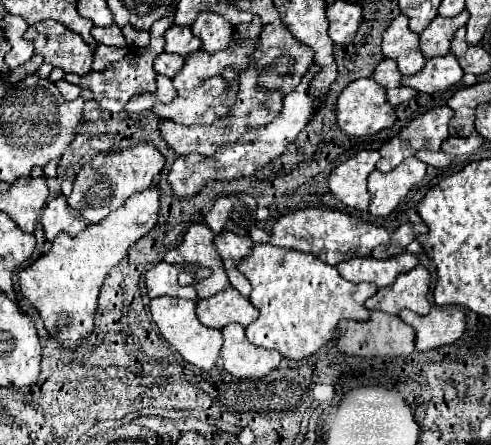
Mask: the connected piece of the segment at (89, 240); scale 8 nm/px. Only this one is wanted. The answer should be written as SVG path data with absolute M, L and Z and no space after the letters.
M153 184L131 196L127 204L111 212L99 224L89 224L79 236L67 236L61 232L47 254L19 272L21 294L39 310L47 332L59 340L63 348L75 350L81 344L81 338L87 338L93 332L93 314L103 280L127 254L127 248L153 230L159 218L159 198L159 186Z

